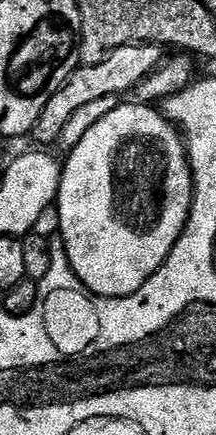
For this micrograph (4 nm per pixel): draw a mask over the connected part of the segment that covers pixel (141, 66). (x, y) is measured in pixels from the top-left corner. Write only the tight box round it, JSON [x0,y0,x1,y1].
[31,44,163,148]

